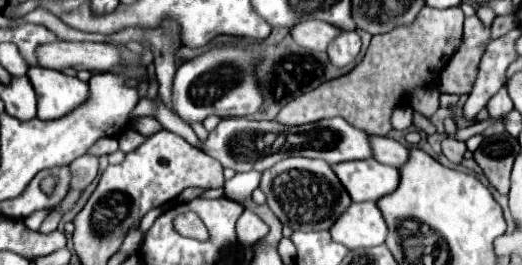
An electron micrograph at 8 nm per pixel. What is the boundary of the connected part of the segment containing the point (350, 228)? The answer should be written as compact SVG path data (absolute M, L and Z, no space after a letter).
M353 203L331 227L331 237L347 249L377 247L387 239L387 223L377 203Z

